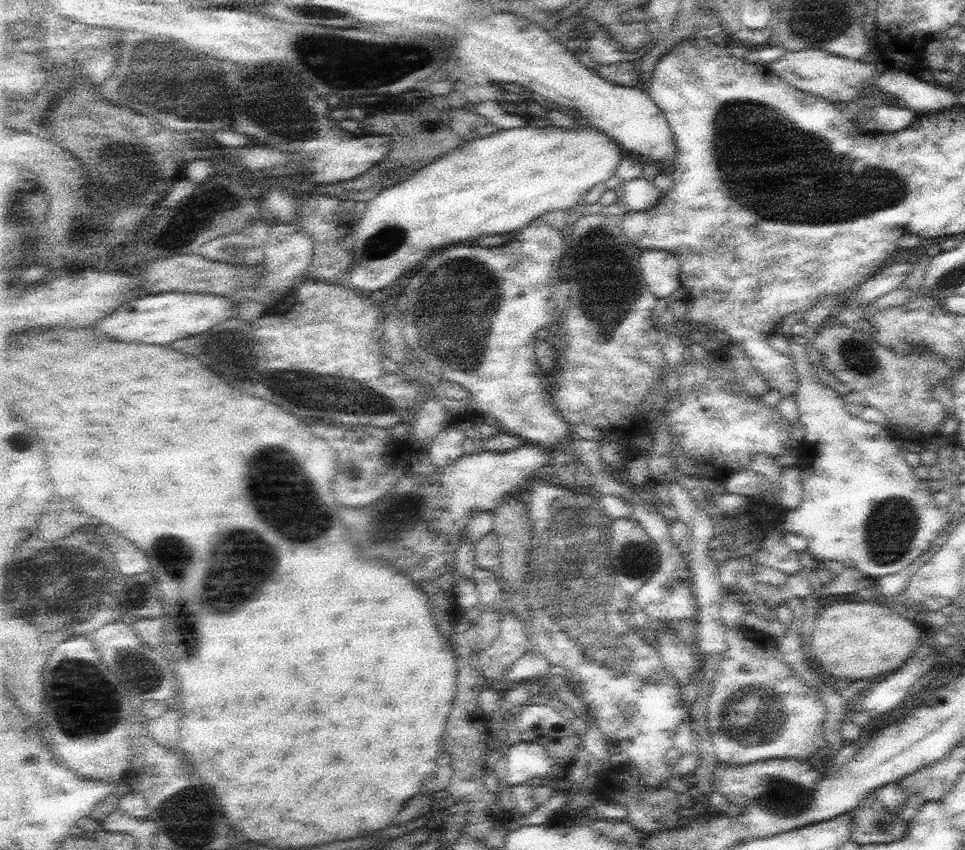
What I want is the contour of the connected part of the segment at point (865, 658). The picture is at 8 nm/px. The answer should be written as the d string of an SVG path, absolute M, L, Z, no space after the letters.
M860 600L832 604L820 609L813 627L811 653L817 657L816 664L822 666L836 679L849 682L868 681L895 672L918 650L924 641L922 622L904 618L884 604Z

